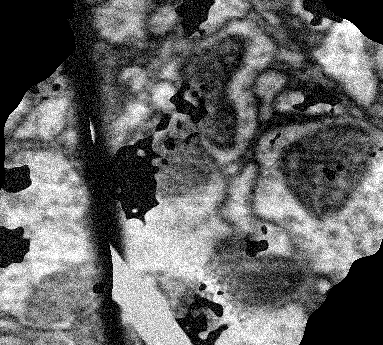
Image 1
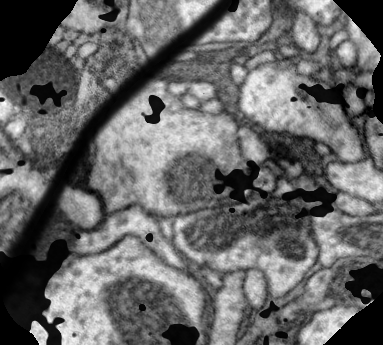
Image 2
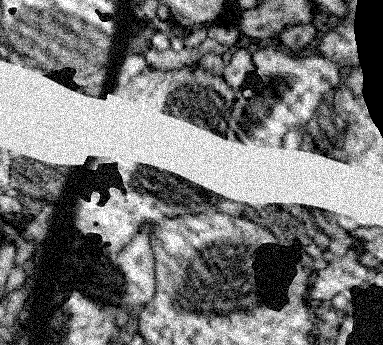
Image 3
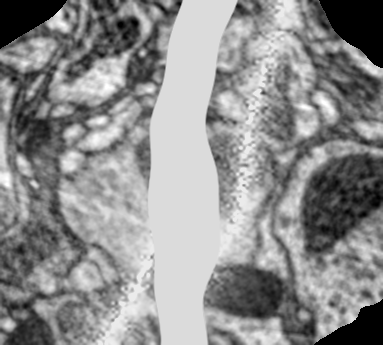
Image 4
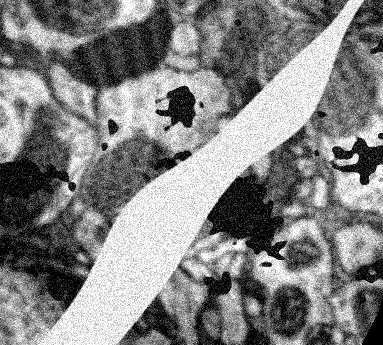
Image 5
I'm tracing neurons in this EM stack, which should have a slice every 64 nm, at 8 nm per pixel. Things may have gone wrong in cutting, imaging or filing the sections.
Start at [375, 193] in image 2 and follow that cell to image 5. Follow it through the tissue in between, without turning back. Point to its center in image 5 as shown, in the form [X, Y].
[236, 330]

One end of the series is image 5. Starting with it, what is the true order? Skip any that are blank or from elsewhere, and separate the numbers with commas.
5, 3, 4, 1, 2

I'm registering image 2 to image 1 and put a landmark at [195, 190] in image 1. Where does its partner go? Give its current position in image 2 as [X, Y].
[159, 195]

